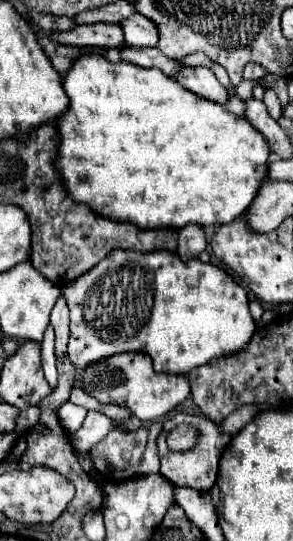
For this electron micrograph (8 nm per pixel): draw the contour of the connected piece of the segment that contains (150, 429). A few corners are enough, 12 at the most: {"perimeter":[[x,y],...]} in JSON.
{"perimeter":[[115,426],[89,456],[99,474],[123,482],[159,472],[163,426]]}

